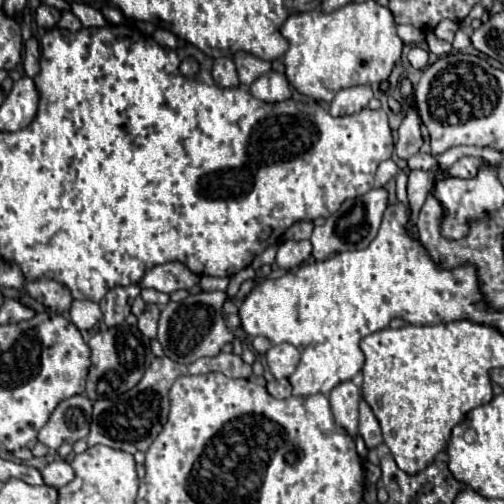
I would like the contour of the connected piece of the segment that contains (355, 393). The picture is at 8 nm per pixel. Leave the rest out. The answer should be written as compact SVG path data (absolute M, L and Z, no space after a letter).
M344 381L330 391L328 401L330 401L336 425L342 427L350 437L356 437L356 433L358 433L360 389L352 381Z

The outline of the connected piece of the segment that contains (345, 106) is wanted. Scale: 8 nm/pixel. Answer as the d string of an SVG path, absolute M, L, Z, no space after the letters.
M358 85L358 87L348 87L338 91L330 105L330 115L342 117L342 115L354 115L368 107L368 101L372 99L372 89L368 85Z

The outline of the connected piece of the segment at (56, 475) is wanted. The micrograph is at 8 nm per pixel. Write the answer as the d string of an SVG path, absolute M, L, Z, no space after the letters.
M58 457L42 469L42 477L44 477L46 485L50 485L54 489L60 489L60 487L64 487L66 483L70 483L74 479L74 469L64 459Z

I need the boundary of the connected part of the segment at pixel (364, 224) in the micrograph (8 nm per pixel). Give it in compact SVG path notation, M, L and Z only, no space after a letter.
M384 187L370 189L366 195L360 195L354 199L346 199L346 203L342 203L342 207L334 215L330 215L324 225L314 227L314 233L310 237L312 247L314 247L312 257L322 261L322 253L330 255L330 253L340 253L340 251L364 249L376 237L386 205L388 205L388 191Z

